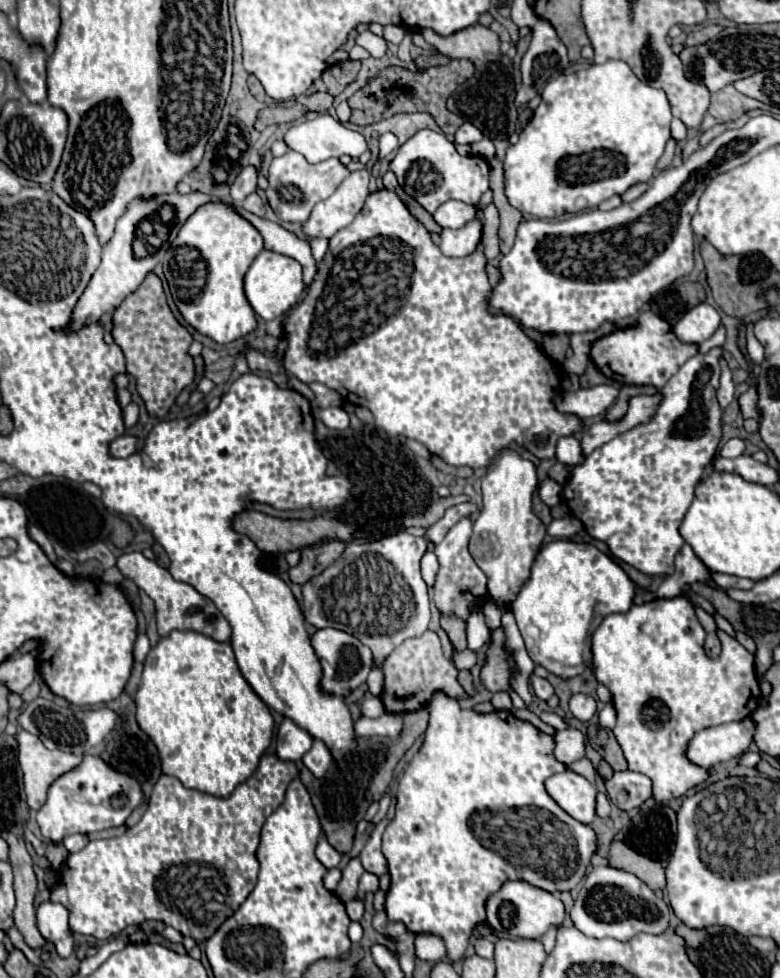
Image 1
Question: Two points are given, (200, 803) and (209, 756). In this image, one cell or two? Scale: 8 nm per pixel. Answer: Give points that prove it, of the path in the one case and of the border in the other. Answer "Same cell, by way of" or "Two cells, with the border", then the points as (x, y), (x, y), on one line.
Two cells, with the border (166, 775), (177, 778), (186, 788), (225, 799), (229, 798), (242, 782), (245, 782)

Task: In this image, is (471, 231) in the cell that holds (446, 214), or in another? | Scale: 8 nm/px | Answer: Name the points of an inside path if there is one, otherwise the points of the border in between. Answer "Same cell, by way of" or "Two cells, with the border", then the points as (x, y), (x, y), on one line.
Two cells, with the border (443, 229), (462, 228), (462, 226), (464, 226), (466, 222), (469, 222), (470, 220), (473, 220), (477, 217)

